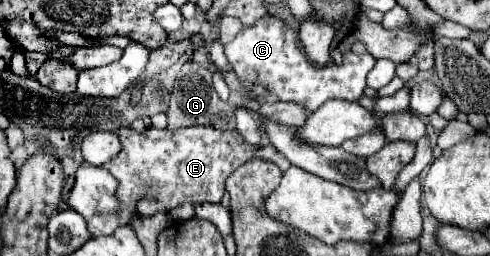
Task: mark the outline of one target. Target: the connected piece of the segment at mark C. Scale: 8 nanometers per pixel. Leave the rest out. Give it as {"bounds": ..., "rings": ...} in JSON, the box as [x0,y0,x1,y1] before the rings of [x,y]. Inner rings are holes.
{"bounds":[225,16,375,112],"rings":[[[267,16],[237,34],[235,40],[225,44],[225,54],[243,84],[257,82],[267,90],[267,94],[277,96],[279,100],[299,102],[311,112],[315,112],[327,100],[359,100],[359,96],[367,88],[365,78],[375,66],[375,58],[367,52],[345,54],[341,66],[315,66],[301,50],[297,34],[281,18],[275,16]]]}

